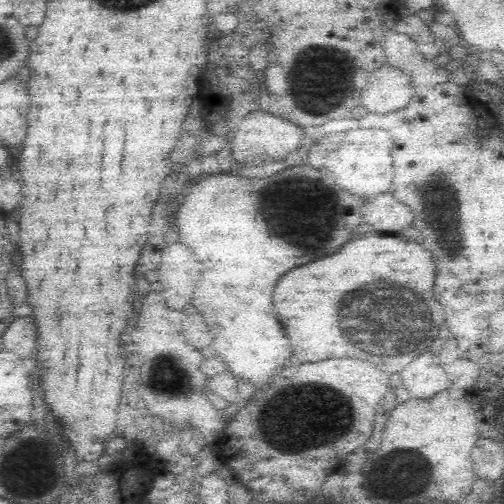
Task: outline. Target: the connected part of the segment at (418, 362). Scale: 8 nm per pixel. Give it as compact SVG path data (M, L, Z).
M422 354L404 370L400 372L400 382L414 400L428 402L442 390L446 390L451 382L438 366L438 356L432 354Z

